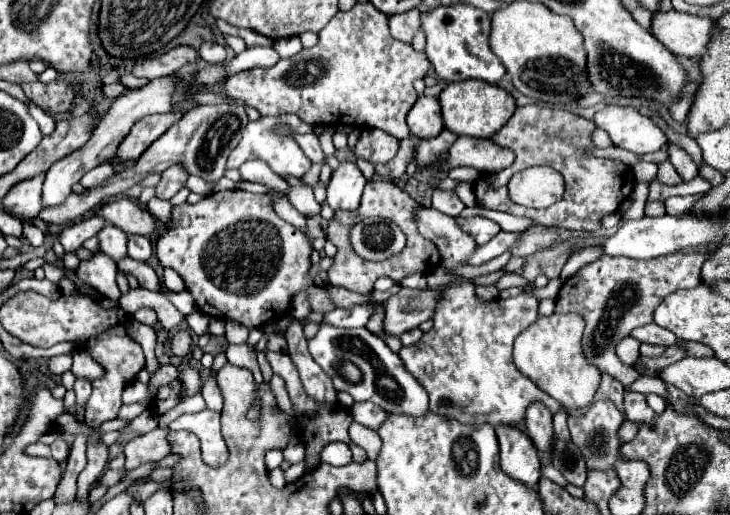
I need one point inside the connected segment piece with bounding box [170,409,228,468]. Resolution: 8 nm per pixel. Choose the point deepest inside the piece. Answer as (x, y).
(206, 425)

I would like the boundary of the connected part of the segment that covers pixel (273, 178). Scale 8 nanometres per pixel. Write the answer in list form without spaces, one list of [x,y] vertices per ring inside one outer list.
[[[254,159],[254,161],[246,161],[244,165],[240,165],[240,175],[242,179],[246,181],[258,181],[258,183],[266,183],[282,193],[288,193],[288,183],[284,179],[280,179],[278,175],[274,175],[274,171],[264,165],[260,159]]]

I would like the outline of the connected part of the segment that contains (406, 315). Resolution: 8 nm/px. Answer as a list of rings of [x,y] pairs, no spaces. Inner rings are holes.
[[[400,289],[386,301],[384,333],[390,337],[400,337],[404,331],[418,327],[432,317],[436,309],[436,291],[418,291],[418,289]]]

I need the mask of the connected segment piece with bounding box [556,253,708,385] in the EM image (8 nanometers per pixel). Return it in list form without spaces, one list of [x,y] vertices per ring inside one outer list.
[[[672,253],[656,259],[628,259],[628,257],[600,257],[594,263],[584,265],[576,275],[564,281],[558,297],[558,313],[580,313],[586,321],[582,347],[586,359],[596,365],[602,373],[616,377],[622,385],[630,385],[640,377],[634,367],[624,365],[616,357],[616,345],[630,335],[632,329],[652,323],[654,309],[664,301],[666,295],[678,289],[692,289],[700,279],[700,267],[708,259],[708,253]]]

